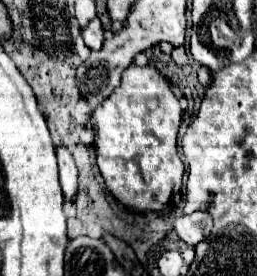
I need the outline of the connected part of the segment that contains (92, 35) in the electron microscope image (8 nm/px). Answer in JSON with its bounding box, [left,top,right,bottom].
[83,17,103,51]

